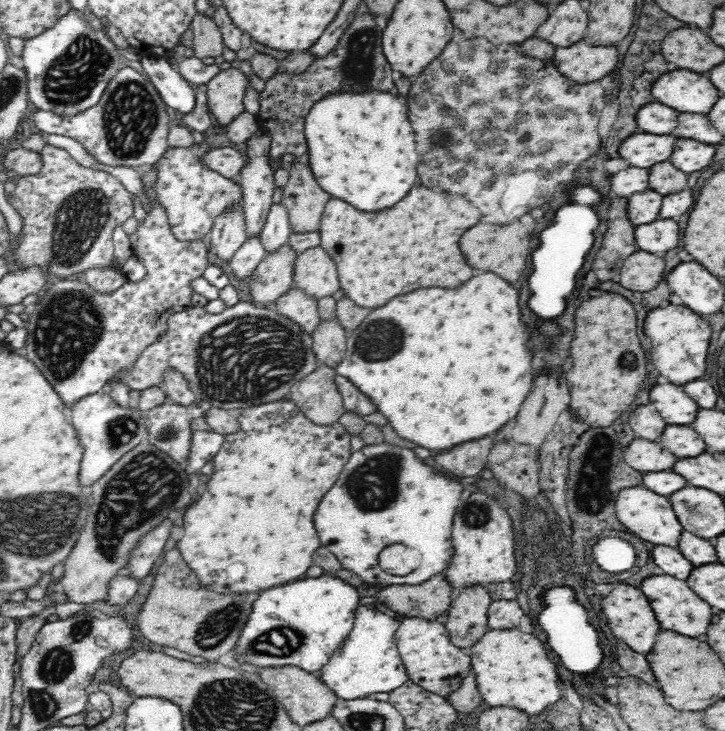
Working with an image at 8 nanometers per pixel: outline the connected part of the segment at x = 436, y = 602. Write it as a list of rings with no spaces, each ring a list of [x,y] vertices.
[[[436,575],[422,584],[417,585],[390,585],[378,588],[376,598],[378,602],[386,605],[390,610],[402,615],[404,618],[423,618],[434,621],[442,612],[449,610],[452,586],[446,581],[445,575]]]

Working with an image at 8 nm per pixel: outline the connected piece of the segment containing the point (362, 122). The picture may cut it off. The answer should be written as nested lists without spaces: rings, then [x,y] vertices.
[[[343,92],[313,104],[305,118],[305,160],[331,198],[377,213],[400,202],[416,184],[418,156],[407,99],[387,92]]]

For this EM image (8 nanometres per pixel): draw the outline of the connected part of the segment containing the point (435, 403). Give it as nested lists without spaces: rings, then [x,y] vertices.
[[[486,272],[480,276],[470,278],[470,282],[466,282],[460,288],[448,290],[448,288],[420,288],[416,292],[404,294],[404,296],[396,296],[394,300],[390,300],[390,304],[375,308],[362,321],[362,324],[348,333],[346,341],[346,354],[340,365],[334,367],[336,375],[346,377],[362,394],[366,395],[372,403],[376,404],[376,410],[382,412],[388,418],[388,424],[394,428],[394,432],[404,438],[410,440],[422,448],[428,450],[436,450],[436,452],[446,452],[456,444],[462,442],[470,442],[470,440],[480,440],[490,434],[496,434],[500,428],[508,422],[511,425],[514,416],[518,414],[518,408],[522,406],[526,395],[530,392],[530,384],[532,384],[532,354],[528,350],[528,328],[526,324],[520,324],[520,304],[518,304],[518,290],[514,290],[510,284],[506,284],[506,280],[502,280],[500,276]]]

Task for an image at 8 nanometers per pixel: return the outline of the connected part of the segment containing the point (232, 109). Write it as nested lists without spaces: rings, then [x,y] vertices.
[[[230,67],[220,71],[205,85],[208,110],[214,116],[216,124],[226,128],[245,111],[243,98],[248,79],[240,69]]]

